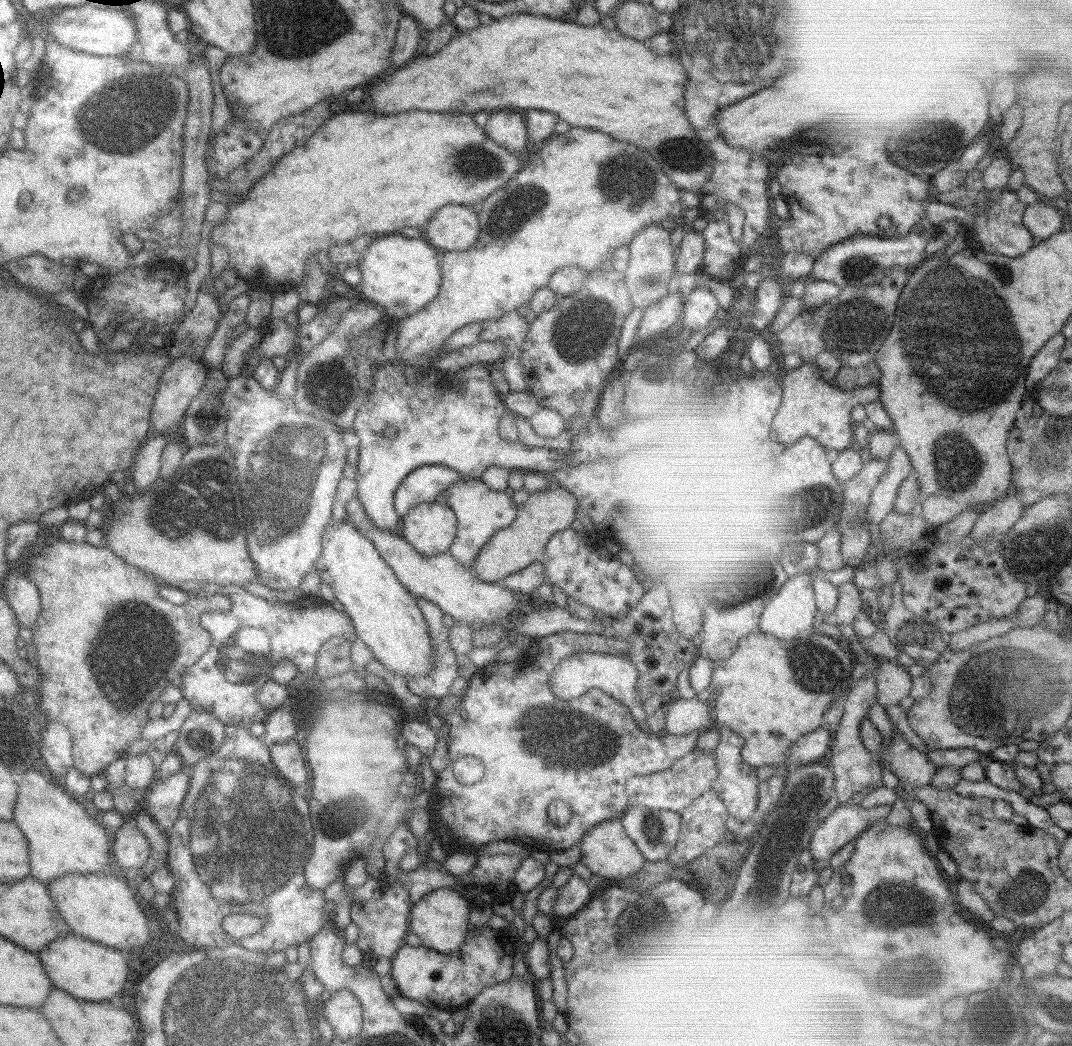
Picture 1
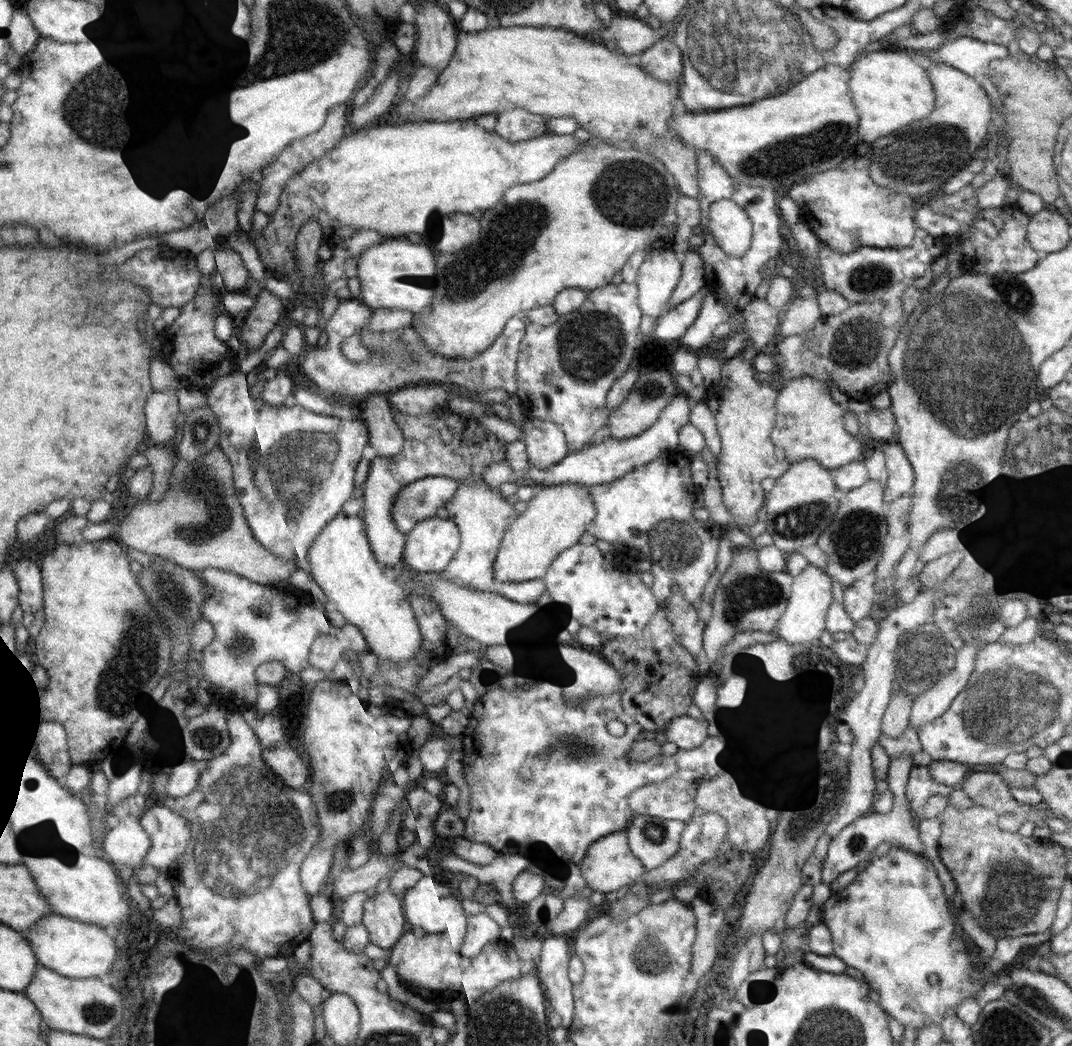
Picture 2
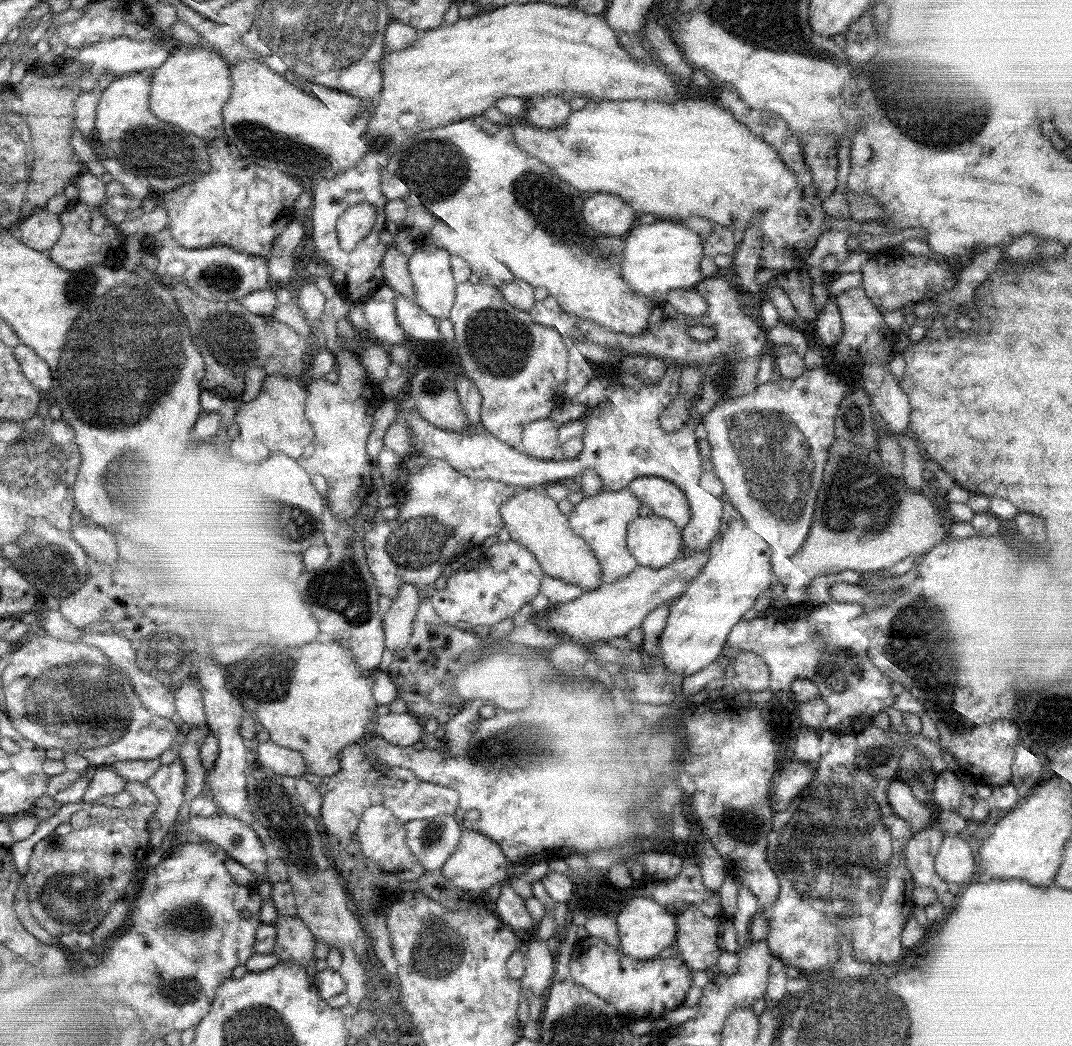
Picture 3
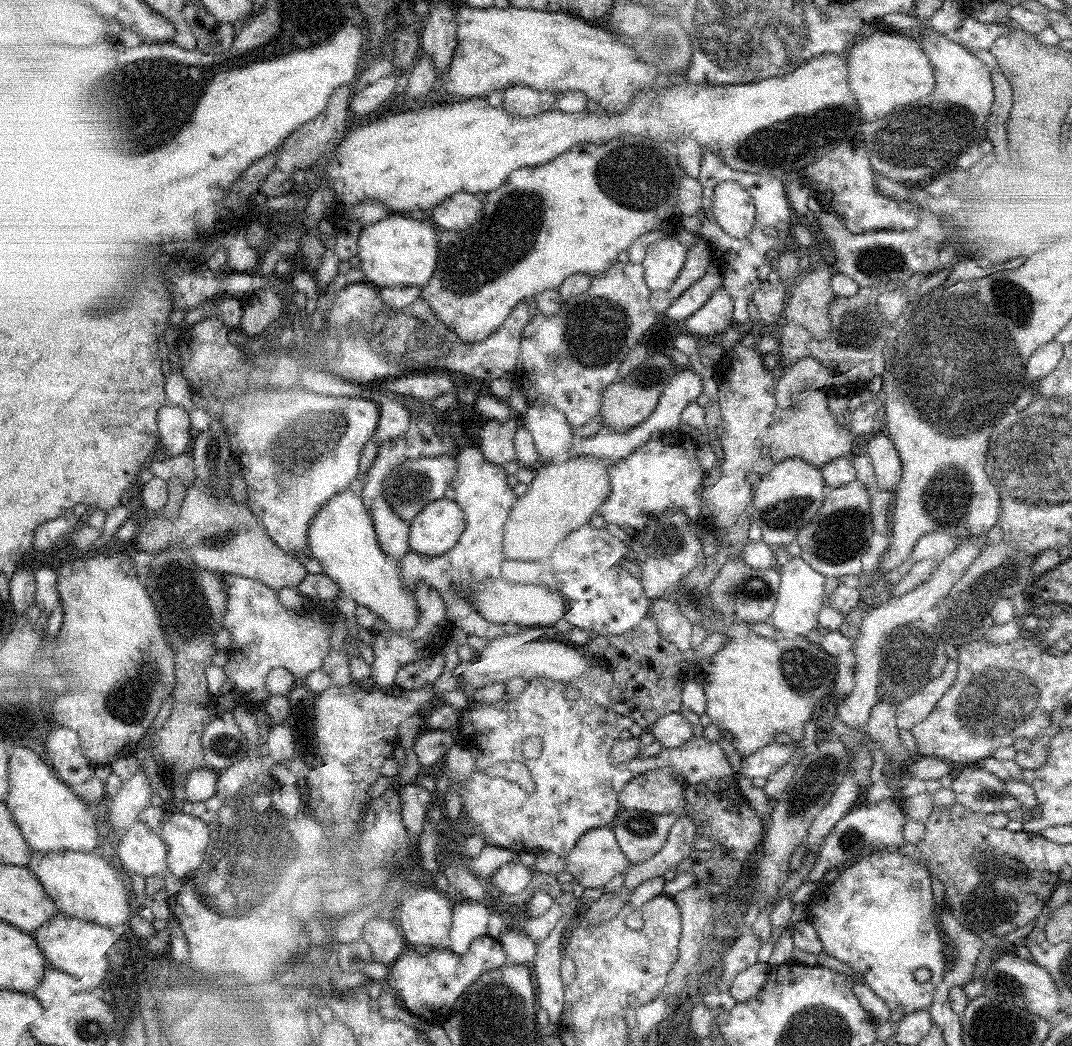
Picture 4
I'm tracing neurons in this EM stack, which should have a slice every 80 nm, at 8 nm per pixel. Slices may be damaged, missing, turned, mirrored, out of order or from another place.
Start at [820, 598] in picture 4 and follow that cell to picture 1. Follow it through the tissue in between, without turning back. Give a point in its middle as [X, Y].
[790, 614]

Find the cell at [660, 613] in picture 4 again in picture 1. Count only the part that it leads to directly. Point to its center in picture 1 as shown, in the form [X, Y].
[686, 611]

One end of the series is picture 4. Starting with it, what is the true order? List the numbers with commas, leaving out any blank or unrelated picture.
4, 2, 3, 1

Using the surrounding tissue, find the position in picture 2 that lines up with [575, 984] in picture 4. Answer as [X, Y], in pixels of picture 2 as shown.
[588, 989]

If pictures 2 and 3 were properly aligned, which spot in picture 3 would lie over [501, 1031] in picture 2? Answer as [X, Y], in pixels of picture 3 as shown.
[586, 1030]

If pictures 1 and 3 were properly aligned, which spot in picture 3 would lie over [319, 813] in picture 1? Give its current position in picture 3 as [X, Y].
[764, 824]

